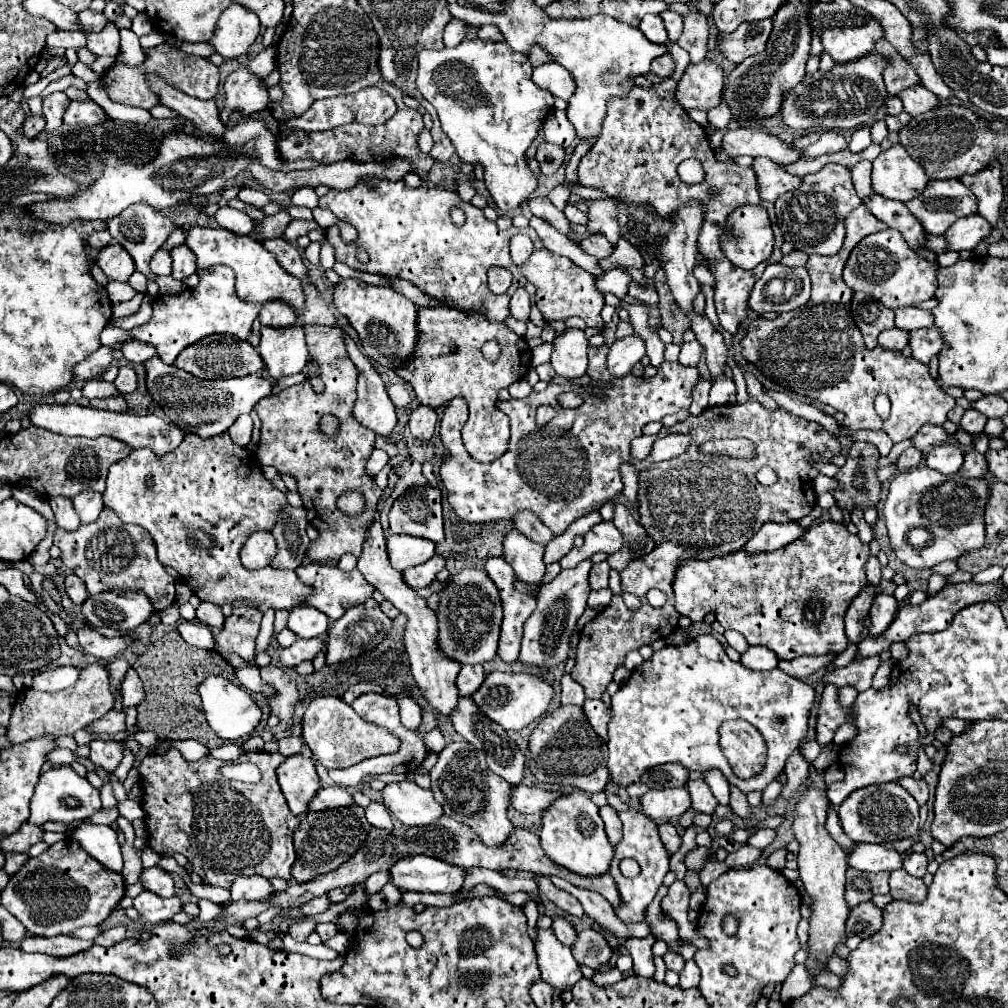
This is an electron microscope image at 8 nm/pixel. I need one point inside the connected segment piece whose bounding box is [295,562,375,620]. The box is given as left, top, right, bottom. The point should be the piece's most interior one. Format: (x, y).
(334, 591)

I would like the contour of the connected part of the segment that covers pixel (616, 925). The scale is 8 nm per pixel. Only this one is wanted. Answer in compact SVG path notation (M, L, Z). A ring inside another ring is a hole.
M551 876L551 880L553 880L553 884L555 884L557 888L567 890L567 892L573 894L575 898L579 898L579 902L581 902L583 908L585 908L585 914L591 916L605 932L611 932L613 936L623 938L623 940L633 938L633 936L645 938L645 936L649 934L649 926L647 926L645 922L629 922L629 924L621 922L621 920L617 918L615 908L613 908L605 898L601 898L601 894L591 892L591 890L583 890L583 888L577 888L577 886L573 886L571 882L561 880L561 878L557 878L557 876Z

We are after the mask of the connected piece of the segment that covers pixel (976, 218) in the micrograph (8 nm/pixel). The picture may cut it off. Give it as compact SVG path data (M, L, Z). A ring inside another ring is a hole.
M979 214L967 216L957 220L947 232L945 238L949 240L949 250L975 250L979 242L983 242L991 234L993 226L981 218Z

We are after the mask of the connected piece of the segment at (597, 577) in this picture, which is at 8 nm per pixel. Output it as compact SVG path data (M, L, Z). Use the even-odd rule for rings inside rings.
M607 562L593 564L593 568L591 568L591 576L589 576L591 590L601 590L601 588L607 588L609 570L611 570L611 568L609 568L609 564L607 564Z

